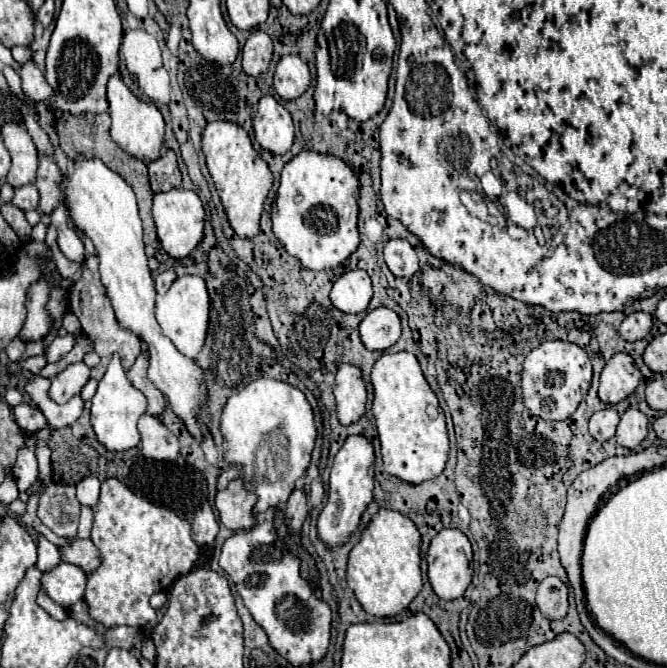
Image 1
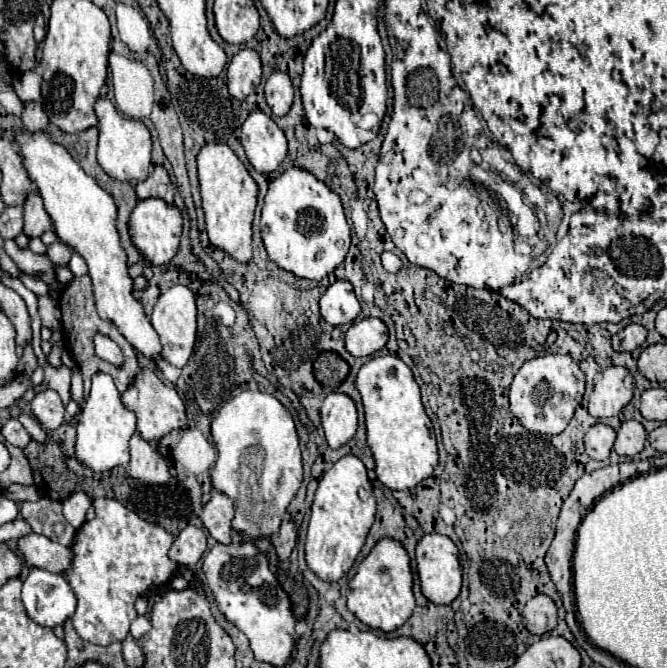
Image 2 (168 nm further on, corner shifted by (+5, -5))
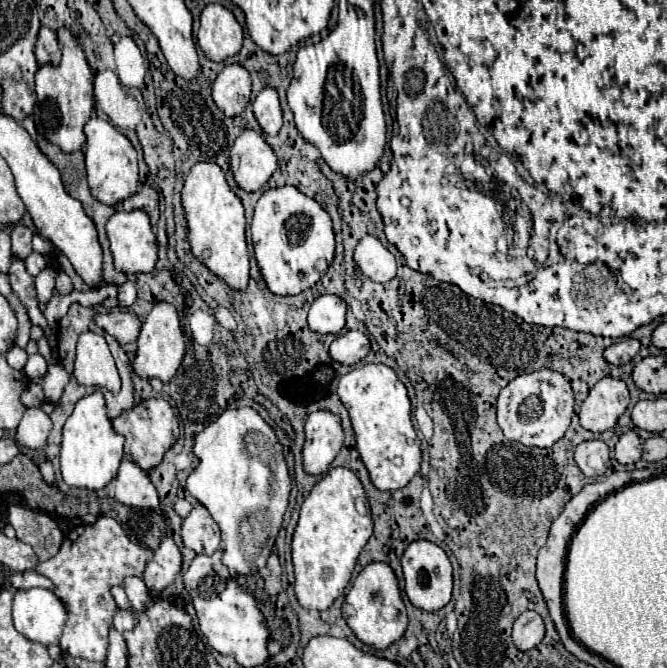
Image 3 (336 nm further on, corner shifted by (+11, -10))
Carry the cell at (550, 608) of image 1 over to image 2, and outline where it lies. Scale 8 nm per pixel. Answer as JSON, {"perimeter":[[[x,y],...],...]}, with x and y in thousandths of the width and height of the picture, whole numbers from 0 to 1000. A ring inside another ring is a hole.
{"perimeter":[[[810,889],[810,892],[801,892],[789,904],[789,910],[783,916],[783,925],[786,925],[789,943],[795,943],[798,949],[813,952],[813,949],[834,940],[837,913],[834,913],[834,904],[822,892]]]}

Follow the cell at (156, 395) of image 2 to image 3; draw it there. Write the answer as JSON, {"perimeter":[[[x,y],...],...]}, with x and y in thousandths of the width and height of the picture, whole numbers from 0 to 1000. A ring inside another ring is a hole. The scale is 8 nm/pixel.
{"perimeter":[[[225,594],[210,600],[207,606],[201,606],[198,612],[183,615],[180,624],[168,627],[168,636],[177,648],[183,648],[189,654],[186,663],[186,678],[207,693],[216,705],[225,705],[228,699],[234,699],[246,678],[264,663],[264,657],[270,654],[270,636],[264,627],[261,612],[255,609],[255,603],[246,594]]]}

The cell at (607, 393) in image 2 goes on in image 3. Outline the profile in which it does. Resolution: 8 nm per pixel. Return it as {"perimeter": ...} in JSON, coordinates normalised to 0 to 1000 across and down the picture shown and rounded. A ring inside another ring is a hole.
{"perimeter":[[[906,564],[882,588],[870,609],[870,636],[882,645],[903,648],[924,636],[927,624],[945,603],[942,579],[933,567]]]}

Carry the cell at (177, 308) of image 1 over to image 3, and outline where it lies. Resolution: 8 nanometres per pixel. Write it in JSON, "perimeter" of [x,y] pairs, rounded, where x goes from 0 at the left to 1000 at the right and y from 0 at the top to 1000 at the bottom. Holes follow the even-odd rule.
{"perimeter":[[[237,451],[231,457],[231,463],[225,466],[225,472],[213,484],[210,504],[207,504],[207,525],[204,525],[201,555],[207,561],[222,564],[222,567],[237,564],[243,573],[249,573],[264,561],[264,555],[267,555],[267,549],[276,537],[276,525],[279,525],[279,507],[276,507],[270,472],[267,472],[261,454]]]}

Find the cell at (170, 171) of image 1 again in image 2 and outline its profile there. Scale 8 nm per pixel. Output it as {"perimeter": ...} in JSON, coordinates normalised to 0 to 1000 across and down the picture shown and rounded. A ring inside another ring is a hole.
{"perimeter":[[[231,249],[228,260],[216,272],[204,275],[201,284],[204,284],[204,293],[210,299],[216,299],[216,296],[240,296],[249,305],[258,305],[258,293],[264,287],[264,281],[255,272],[252,257],[243,249]]]}

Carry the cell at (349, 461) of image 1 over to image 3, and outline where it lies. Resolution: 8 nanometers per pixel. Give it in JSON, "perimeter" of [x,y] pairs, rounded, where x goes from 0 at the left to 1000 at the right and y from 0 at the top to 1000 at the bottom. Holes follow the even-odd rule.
{"perimeter":[[[504,699],[504,702],[492,702],[492,708],[471,726],[465,741],[453,753],[450,777],[447,777],[441,804],[438,804],[438,843],[441,843],[441,855],[444,855],[441,885],[444,885],[447,903],[453,909],[477,912],[477,915],[492,912],[501,903],[501,897],[510,894],[513,885],[519,882],[519,876],[525,873],[534,837],[558,801],[555,768],[540,771],[531,762],[531,747],[543,744],[543,741],[546,741],[546,732],[543,732],[543,723],[534,714],[534,708],[525,705],[522,699]]]}

